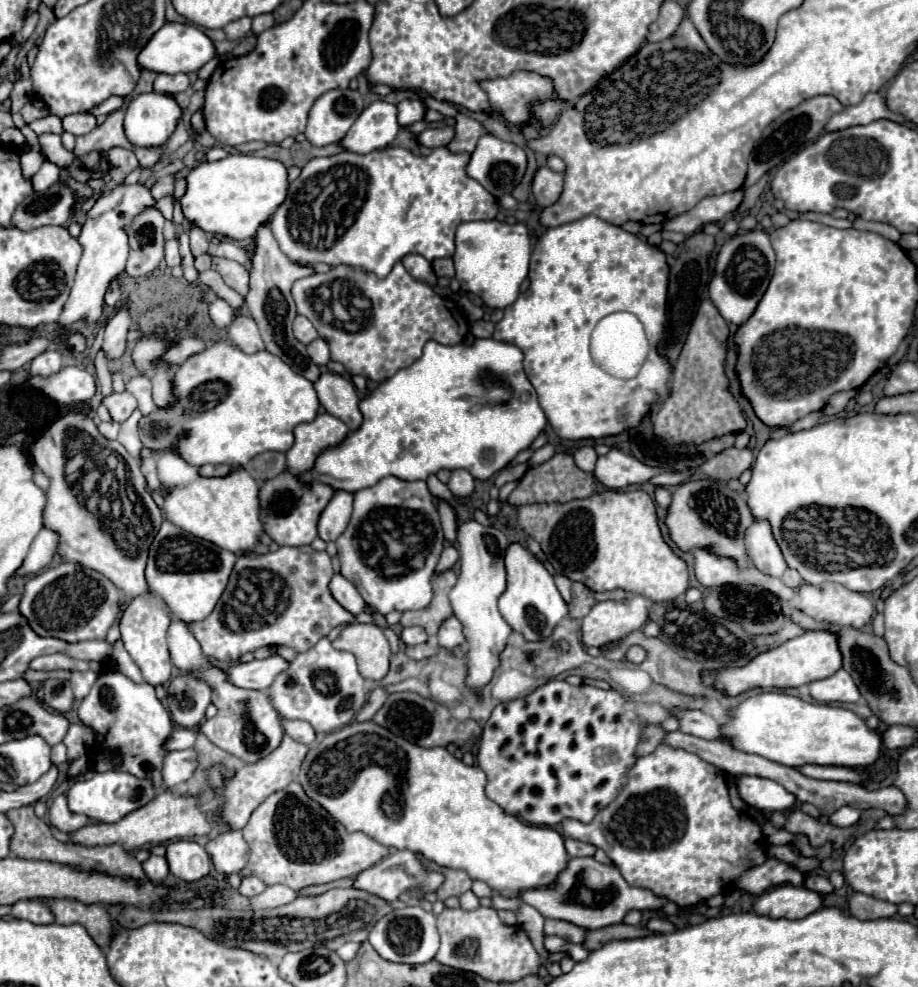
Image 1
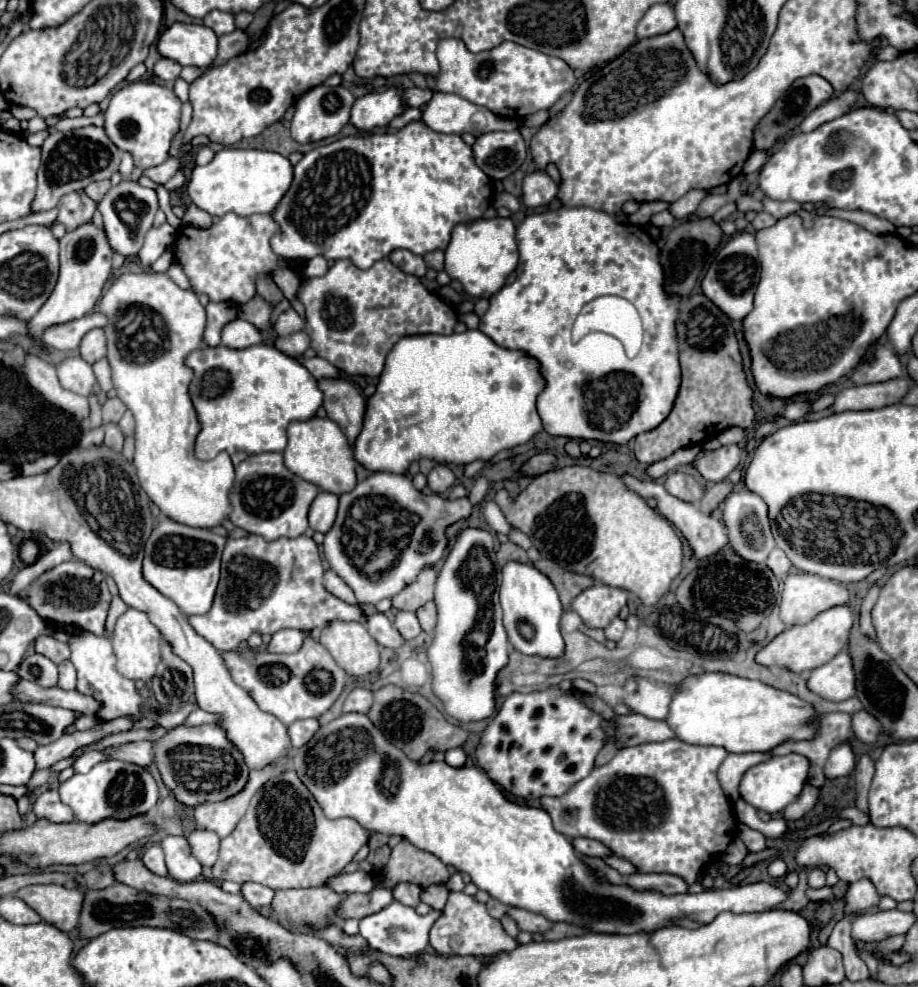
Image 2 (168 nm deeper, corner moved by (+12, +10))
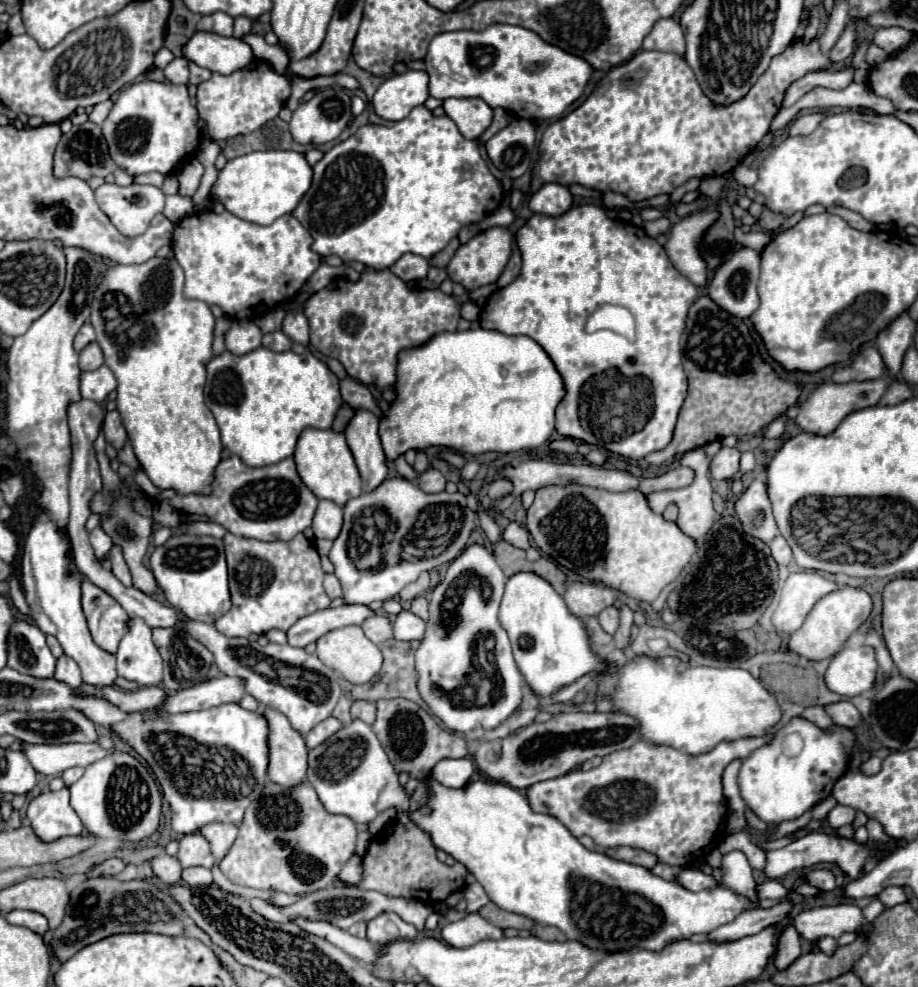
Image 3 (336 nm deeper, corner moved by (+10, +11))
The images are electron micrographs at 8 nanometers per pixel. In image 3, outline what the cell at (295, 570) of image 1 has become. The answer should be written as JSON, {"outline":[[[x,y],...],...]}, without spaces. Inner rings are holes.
{"outline":[[[226,534],[224,544],[232,608],[214,620],[214,628],[224,636],[246,638],[250,634],[266,634],[272,628],[288,630],[298,618],[330,608],[332,600],[322,586],[326,572],[320,566],[316,548],[304,534],[290,542],[260,542]]]}

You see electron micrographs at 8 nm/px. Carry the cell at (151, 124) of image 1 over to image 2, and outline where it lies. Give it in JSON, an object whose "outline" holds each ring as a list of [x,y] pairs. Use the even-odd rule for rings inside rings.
{"outline":[[[136,81],[110,97],[108,109],[104,111],[104,131],[120,151],[132,155],[136,167],[150,169],[168,159],[170,143],[180,131],[180,107],[182,101],[172,89],[152,81]]]}

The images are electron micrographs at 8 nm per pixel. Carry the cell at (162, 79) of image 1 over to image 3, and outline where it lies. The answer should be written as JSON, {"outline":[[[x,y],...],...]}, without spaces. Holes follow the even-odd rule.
{"outline":[[[174,58],[166,68],[164,68],[164,76],[172,82],[172,84],[186,84],[188,82],[188,62],[184,58]]]}

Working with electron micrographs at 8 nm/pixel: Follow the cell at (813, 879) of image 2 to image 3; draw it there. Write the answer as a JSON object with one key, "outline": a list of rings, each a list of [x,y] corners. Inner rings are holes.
{"outline":[[[816,868],[816,870],[808,872],[806,880],[808,880],[810,886],[820,888],[822,892],[828,892],[828,890],[834,890],[834,888],[836,888],[836,884],[834,884],[834,874],[832,874],[830,870],[826,870],[826,868]]]}

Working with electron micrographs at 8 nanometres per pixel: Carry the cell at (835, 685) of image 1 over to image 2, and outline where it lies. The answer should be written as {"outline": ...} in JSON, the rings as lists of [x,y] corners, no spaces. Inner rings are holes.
{"outline":[[[840,651],[826,665],[816,667],[810,673],[808,689],[828,701],[844,701],[856,693],[856,675],[852,671],[852,657],[848,651]]]}

